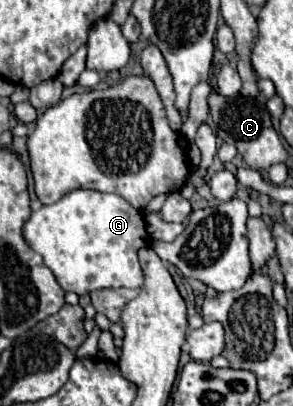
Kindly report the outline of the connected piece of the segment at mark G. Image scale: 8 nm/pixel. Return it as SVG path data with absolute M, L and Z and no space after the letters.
M76 189L60 201L34 211L24 223L22 235L42 255L64 291L86 295L104 287L136 289L142 285L144 275L138 263L138 249L146 247L150 237L142 211L134 209L120 195Z

